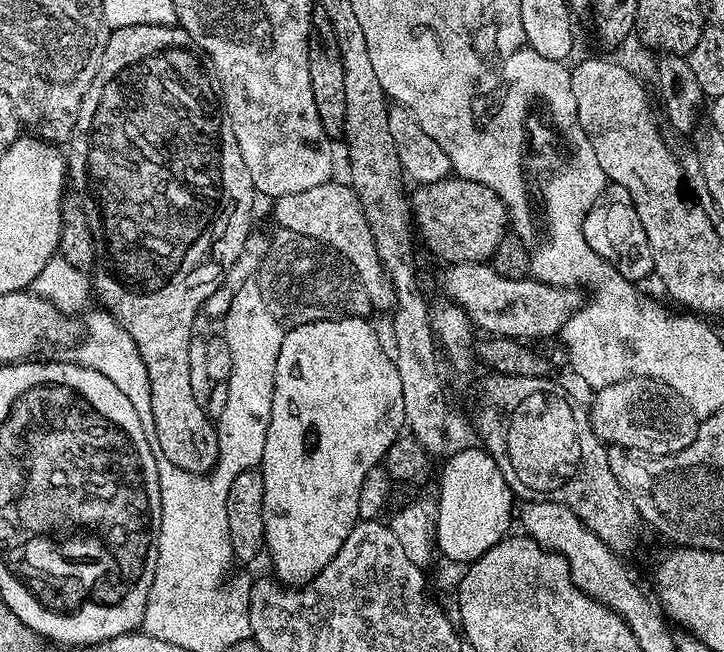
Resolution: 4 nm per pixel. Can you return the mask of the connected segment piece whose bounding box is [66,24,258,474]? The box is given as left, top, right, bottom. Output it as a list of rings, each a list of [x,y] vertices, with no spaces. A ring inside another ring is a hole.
[[[139,24],[112,29],[106,42],[106,54],[102,54],[102,66],[98,74],[94,74],[94,82],[90,82],[86,98],[82,98],[76,133],[66,148],[66,163],[71,191],[76,192],[82,200],[82,208],[89,220],[89,228],[99,253],[91,277],[95,299],[100,299],[99,307],[109,312],[117,324],[126,330],[126,334],[134,338],[134,346],[138,346],[138,354],[142,354],[142,362],[146,362],[146,374],[150,374],[150,410],[154,410],[155,443],[159,445],[159,455],[170,458],[174,466],[187,472],[207,474],[218,462],[220,447],[213,417],[208,415],[205,405],[194,398],[190,387],[190,346],[194,339],[192,327],[196,324],[196,315],[201,315],[217,285],[225,283],[224,275],[231,270],[232,264],[239,262],[248,244],[248,235],[252,232],[252,211],[256,208],[258,193],[252,185],[250,170],[246,170],[246,162],[242,162],[242,150],[238,150],[238,138],[234,138],[234,130],[228,120],[228,110],[224,106],[216,68],[185,28],[171,24]]]

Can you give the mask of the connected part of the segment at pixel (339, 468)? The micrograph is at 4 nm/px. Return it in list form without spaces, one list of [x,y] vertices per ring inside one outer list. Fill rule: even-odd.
[[[341,316],[339,320],[289,327],[282,338],[282,350],[278,350],[274,406],[259,470],[264,487],[266,556],[268,552],[275,579],[282,584],[309,584],[342,550],[342,542],[360,520],[358,490],[362,490],[362,478],[383,461],[406,424],[396,361],[368,322],[362,316]]]

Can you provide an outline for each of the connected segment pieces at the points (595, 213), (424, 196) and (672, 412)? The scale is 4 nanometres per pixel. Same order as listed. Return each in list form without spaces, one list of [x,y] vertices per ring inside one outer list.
[[[609,182],[600,193],[594,206],[584,219],[584,237],[590,242],[590,250],[600,253],[613,268],[622,274],[622,278],[641,282],[654,272],[654,254],[650,250],[650,238],[646,238],[646,229],[642,227],[642,218],[634,210],[630,190]]]
[[[449,178],[419,185],[416,193],[410,196],[410,212],[414,217],[414,228],[424,239],[426,247],[430,248],[434,255],[441,256],[448,264],[461,264],[462,262],[474,262],[483,264],[491,261],[494,250],[498,250],[498,242],[509,231],[508,207],[490,190],[490,186],[482,186],[478,182],[470,182],[459,178]]]
[[[628,376],[596,394],[596,406],[590,410],[592,429],[609,445],[647,452],[649,456],[669,456],[694,442],[698,417],[671,388],[649,376]]]

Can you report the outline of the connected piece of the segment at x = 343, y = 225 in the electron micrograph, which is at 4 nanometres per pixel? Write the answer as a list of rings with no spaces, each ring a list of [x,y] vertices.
[[[329,182],[314,190],[298,190],[298,194],[275,197],[273,204],[276,205],[272,212],[283,231],[308,236],[317,244],[340,253],[362,282],[373,309],[377,313],[391,313],[396,307],[396,291],[388,278],[382,258],[378,258],[378,246],[374,242],[370,222],[366,222],[366,214],[356,197],[356,191],[347,183],[336,183]]]

